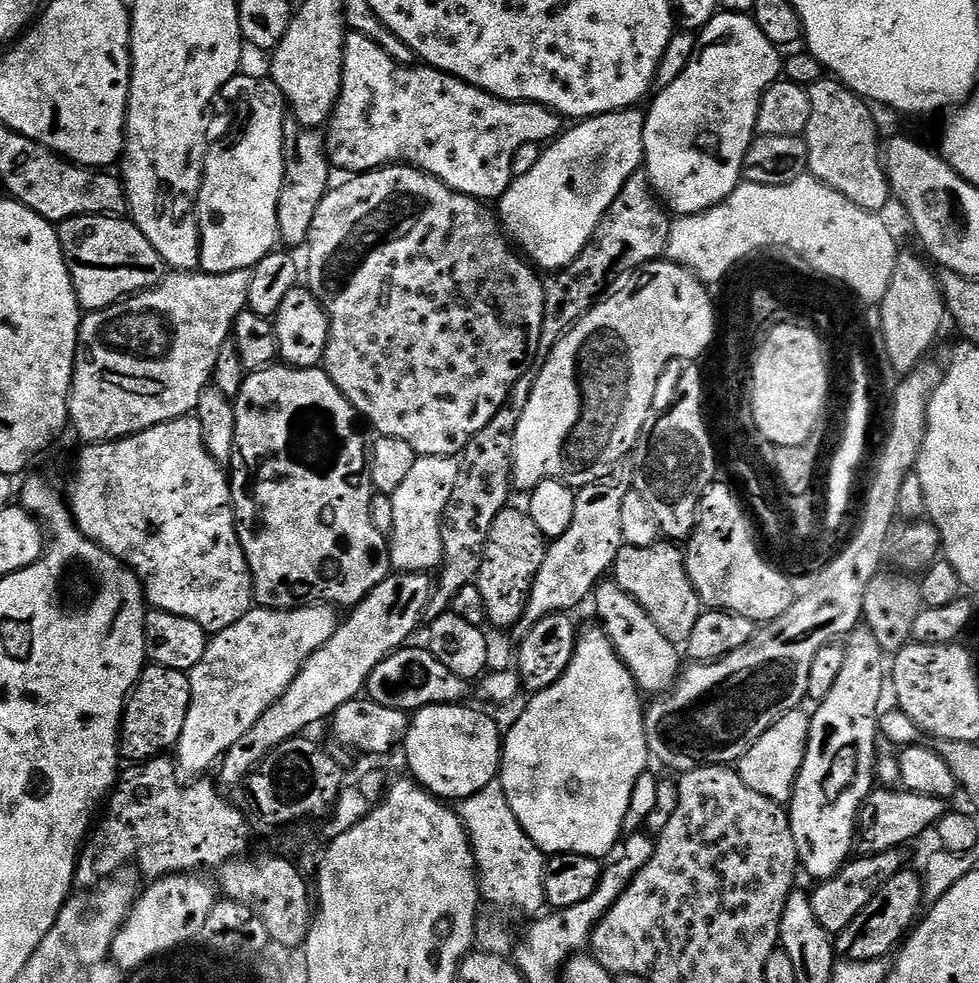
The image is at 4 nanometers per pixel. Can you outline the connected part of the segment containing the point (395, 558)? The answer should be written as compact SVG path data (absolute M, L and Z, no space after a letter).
M422 456L416 459L410 474L391 495L394 524L390 533L388 558L396 572L431 573L439 569L444 548L440 542L440 519L444 517L446 502L458 482L459 459L454 456Z

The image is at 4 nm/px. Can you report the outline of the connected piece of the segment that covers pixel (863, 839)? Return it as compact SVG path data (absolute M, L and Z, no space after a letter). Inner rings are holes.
M876 786L864 800L856 818L854 848L860 856L873 856L900 848L911 840L916 840L924 831L935 829L936 824L950 811L949 801L930 798L926 794L914 794L907 790L891 792L891 787ZM884 787L884 788L880 788Z

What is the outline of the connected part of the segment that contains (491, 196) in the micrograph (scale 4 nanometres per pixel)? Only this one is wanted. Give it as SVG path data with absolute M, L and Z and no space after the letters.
M349 31L344 37L340 96L323 133L324 150L328 154L329 165L348 172L344 174L371 172L381 166L396 166L403 162L436 176L455 192L481 202L496 202L512 185L512 159L518 146L543 145L555 140L562 132L560 123L561 117L551 108L499 100L497 96L491 96L448 72L439 72L437 68L399 64L386 54L386 50L382 50L378 42L366 38L366 34Z

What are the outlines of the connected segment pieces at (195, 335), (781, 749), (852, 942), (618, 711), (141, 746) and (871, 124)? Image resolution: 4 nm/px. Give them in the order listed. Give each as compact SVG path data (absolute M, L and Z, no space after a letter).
M203 270L195 272L169 271L160 283L148 288L136 295L125 296L123 300L109 308L89 311L81 319L80 333L78 334L78 346L76 347L76 361L74 362L74 374L72 375L72 389L68 395L68 418L71 427L76 427L76 432L84 442L103 442L106 440L119 440L121 436L133 436L136 432L146 430L155 424L161 424L167 420L177 420L180 416L195 413L198 406L198 398L205 388L209 387L212 371L220 360L220 347L229 343L232 335L232 327L238 318L246 310L248 303L248 277L249 270L234 270L230 274L215 276Z
M804 710L788 712L778 718L778 722L774 722L774 726L770 726L770 730L766 730L766 734L762 734L762 738L758 738L758 742L754 742L754 746L750 746L750 750L738 761L742 782L746 782L750 790L758 790L758 794L787 805L792 799L792 787L796 785L806 754L809 723L809 713L804 713Z
M902 870L894 874L894 878L887 880L876 891L874 898L870 898L870 902L862 906L854 922L850 922L846 930L835 933L834 947L837 957L844 960L884 960L887 952L891 953L905 939L906 933L917 923L920 904L925 903L923 879L917 873L915 876L908 871Z
M595 627L588 628L585 632L583 629L579 633L572 661L570 666L566 666L562 678L558 678L558 682L554 682L554 686L535 693L529 699L532 701L525 706L524 713L513 722L512 729L509 732L507 729L502 736L498 782L506 794L506 802L510 802L510 810L514 810L514 818L518 818L522 830L545 854L573 852L583 856L607 857L617 847L624 832L624 819L626 818L626 810L630 806L630 798L634 794L634 786L638 782L638 778L649 771L650 753L644 737L644 714L642 703L640 704L641 693L637 689L636 680L630 674L630 670L620 661L620 656L613 651L612 644L609 643L603 627Z
M161 664L145 667L140 674L140 683L129 695L124 706L124 719L120 721L119 755L128 762L143 762L167 753L175 745L176 739L182 734L182 726L186 726L186 710L190 706L189 673L163 668Z
M835 78L818 79L807 85L807 89L810 120L806 122L802 137L808 151L807 171L816 180L830 186L830 190L838 190L842 198L850 198L854 206L867 212L883 213L893 194L880 164L882 136L876 133L873 109Z

